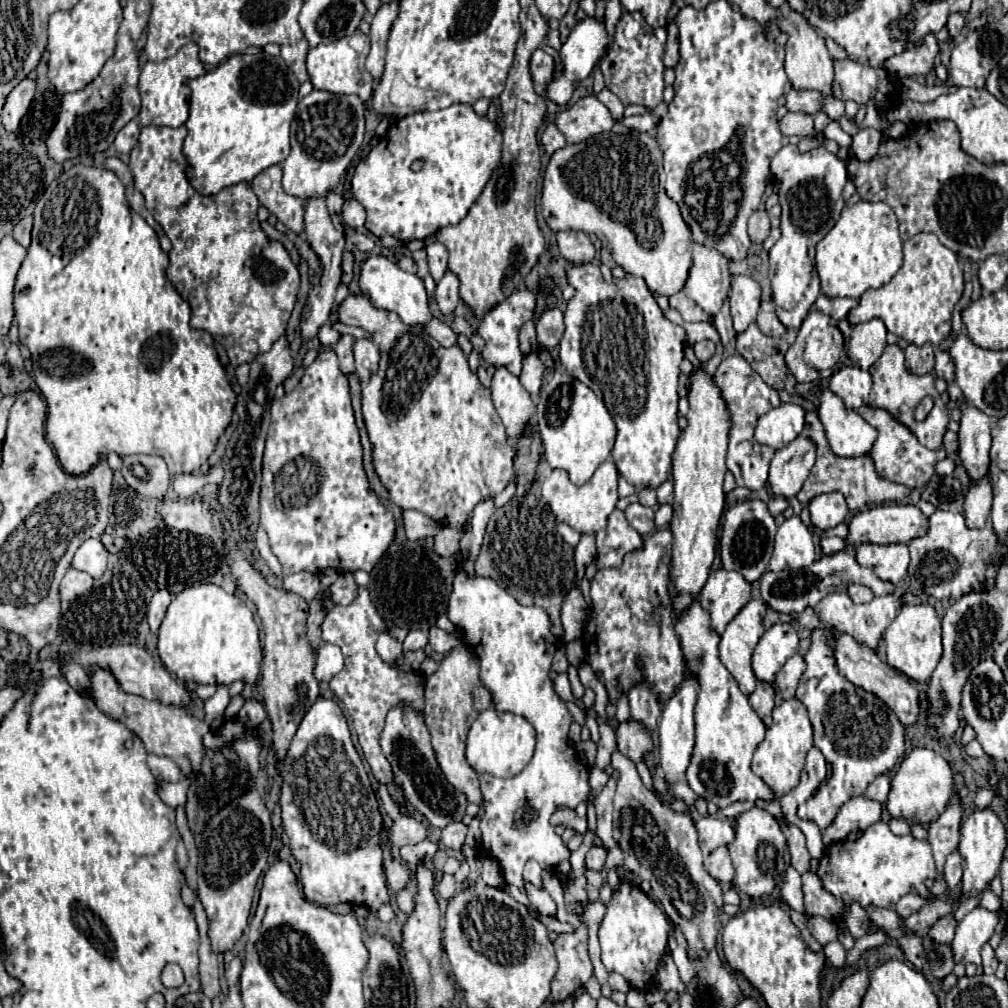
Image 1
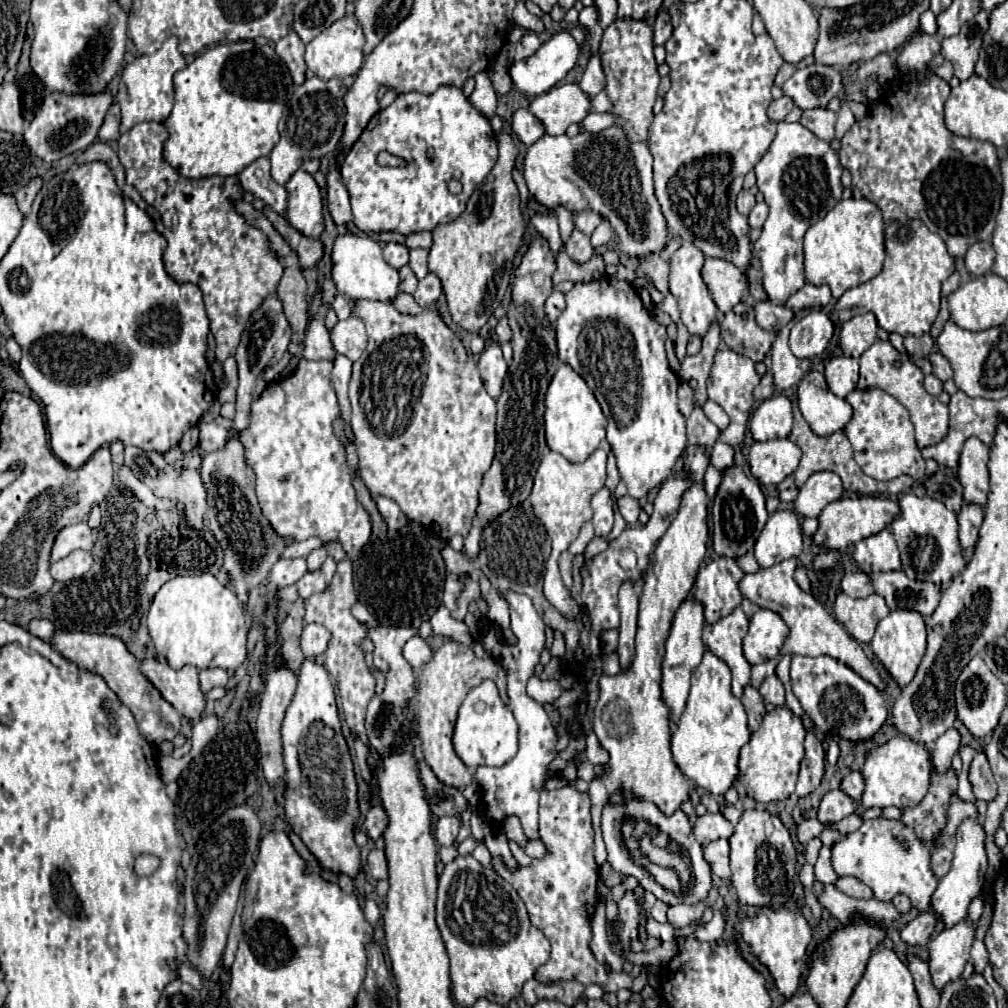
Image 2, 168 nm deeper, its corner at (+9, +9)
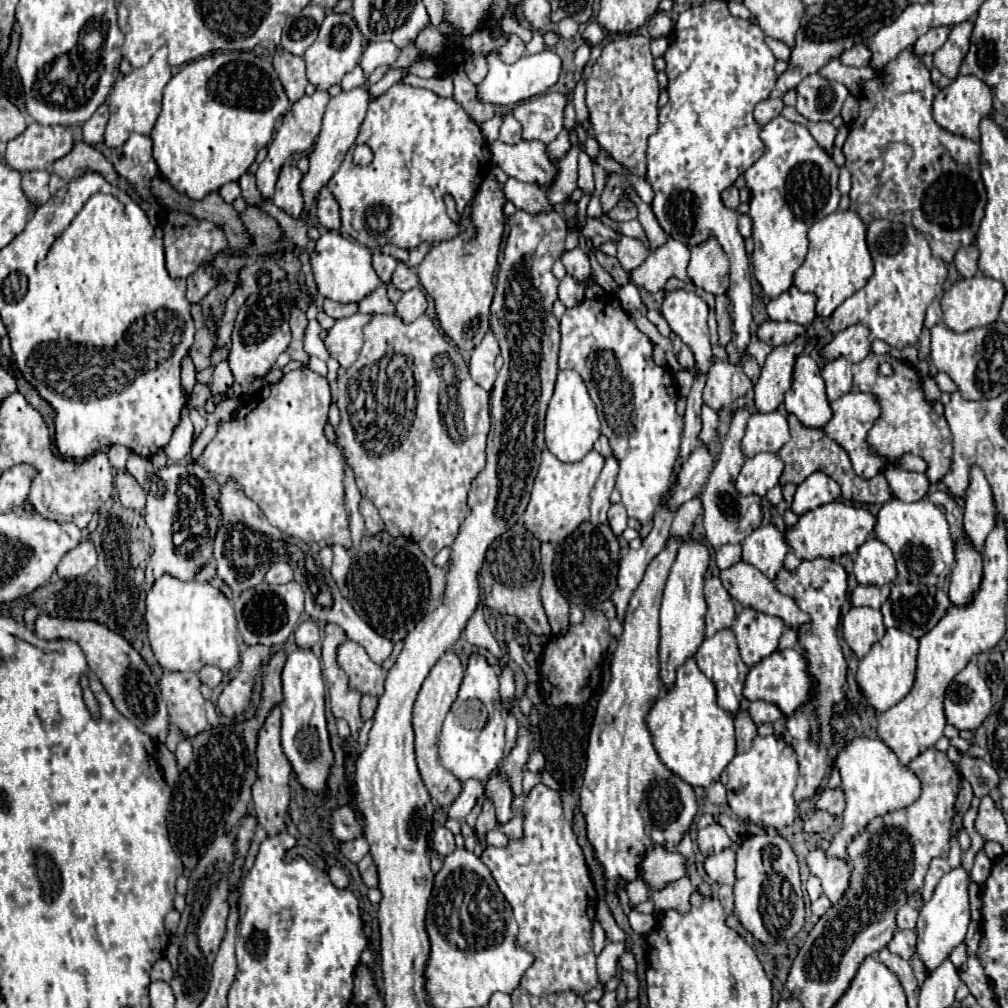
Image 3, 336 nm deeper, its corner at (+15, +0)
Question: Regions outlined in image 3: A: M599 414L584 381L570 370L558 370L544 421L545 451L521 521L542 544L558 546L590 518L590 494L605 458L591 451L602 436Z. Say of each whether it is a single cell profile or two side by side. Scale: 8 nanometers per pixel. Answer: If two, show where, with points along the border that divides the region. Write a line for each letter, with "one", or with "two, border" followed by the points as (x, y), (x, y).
A: two, border (545, 448), (563, 462), (575, 462), (590, 451)

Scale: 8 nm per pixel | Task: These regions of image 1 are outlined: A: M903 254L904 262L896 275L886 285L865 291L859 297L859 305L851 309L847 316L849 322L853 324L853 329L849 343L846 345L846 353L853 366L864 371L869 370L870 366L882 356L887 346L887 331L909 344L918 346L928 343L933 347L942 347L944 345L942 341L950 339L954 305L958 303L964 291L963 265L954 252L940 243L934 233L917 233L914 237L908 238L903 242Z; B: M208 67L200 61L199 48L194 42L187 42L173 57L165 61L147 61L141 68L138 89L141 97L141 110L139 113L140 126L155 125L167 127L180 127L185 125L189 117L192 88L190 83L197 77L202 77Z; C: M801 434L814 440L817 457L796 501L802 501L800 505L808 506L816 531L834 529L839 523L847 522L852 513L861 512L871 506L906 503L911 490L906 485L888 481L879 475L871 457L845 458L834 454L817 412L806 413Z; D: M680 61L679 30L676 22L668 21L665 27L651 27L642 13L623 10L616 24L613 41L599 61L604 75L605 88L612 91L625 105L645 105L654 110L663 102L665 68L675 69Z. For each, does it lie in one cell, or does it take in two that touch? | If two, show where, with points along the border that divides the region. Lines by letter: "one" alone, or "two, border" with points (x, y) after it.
A: two, border (853, 324), (877, 317), (883, 322), (887, 330)
B: one
C: two, border (805, 504), (814, 496), (823, 492), (836, 491), (844, 498), (850, 514)
D: two, border (665, 27), (666, 40), (662, 57), (665, 67)

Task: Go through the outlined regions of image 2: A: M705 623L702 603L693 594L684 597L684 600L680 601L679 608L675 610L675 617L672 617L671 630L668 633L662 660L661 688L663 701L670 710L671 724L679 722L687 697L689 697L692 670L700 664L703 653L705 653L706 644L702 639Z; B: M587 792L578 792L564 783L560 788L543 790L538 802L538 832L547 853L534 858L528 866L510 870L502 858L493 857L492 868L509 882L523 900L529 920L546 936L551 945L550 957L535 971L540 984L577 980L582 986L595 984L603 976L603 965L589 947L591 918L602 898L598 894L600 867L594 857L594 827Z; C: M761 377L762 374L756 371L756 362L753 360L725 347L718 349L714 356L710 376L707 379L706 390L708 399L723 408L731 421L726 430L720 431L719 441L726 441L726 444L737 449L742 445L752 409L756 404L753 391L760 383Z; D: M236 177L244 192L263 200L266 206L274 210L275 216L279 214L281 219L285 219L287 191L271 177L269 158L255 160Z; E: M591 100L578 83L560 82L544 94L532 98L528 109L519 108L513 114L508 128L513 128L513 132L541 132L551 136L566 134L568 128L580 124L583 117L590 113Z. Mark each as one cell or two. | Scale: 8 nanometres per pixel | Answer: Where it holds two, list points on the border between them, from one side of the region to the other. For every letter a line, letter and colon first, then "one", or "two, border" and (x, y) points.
A: one
B: one
C: one
D: one
E: two, border (528, 109), (539, 120), (544, 132)

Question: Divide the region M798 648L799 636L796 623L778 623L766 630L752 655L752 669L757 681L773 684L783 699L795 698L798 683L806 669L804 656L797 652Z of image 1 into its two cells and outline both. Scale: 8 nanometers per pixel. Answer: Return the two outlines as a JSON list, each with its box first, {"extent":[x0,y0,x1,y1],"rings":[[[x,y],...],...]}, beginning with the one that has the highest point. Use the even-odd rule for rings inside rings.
[{"extent":[752,623,798,684],"rings":[[[778,623],[769,627],[752,655],[752,669],[757,681],[773,684],[784,663],[798,648],[796,623]]]},{"extent":[773,652,806,699],"rings":[[[798,652],[793,653],[784,663],[782,670],[779,671],[773,681],[773,686],[779,690],[783,699],[795,698],[804,669],[806,669],[804,656]]]}]

